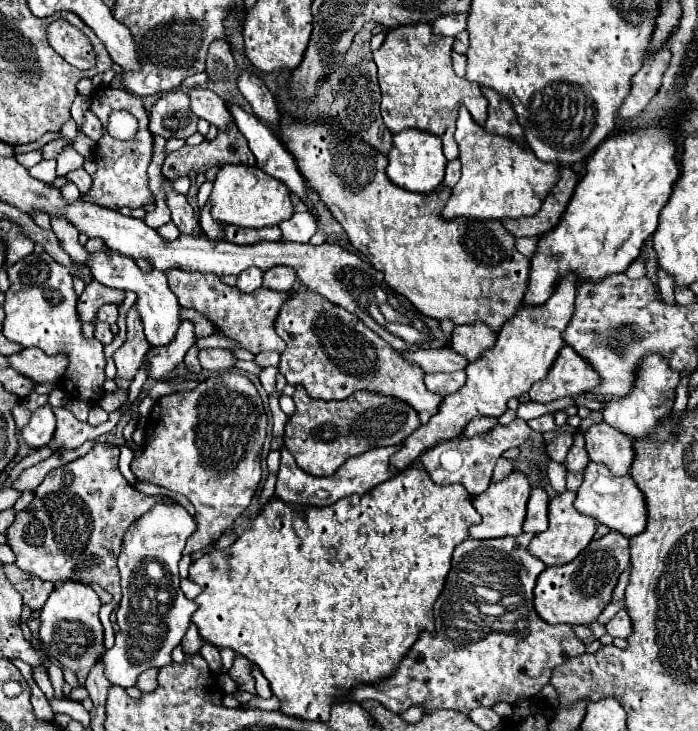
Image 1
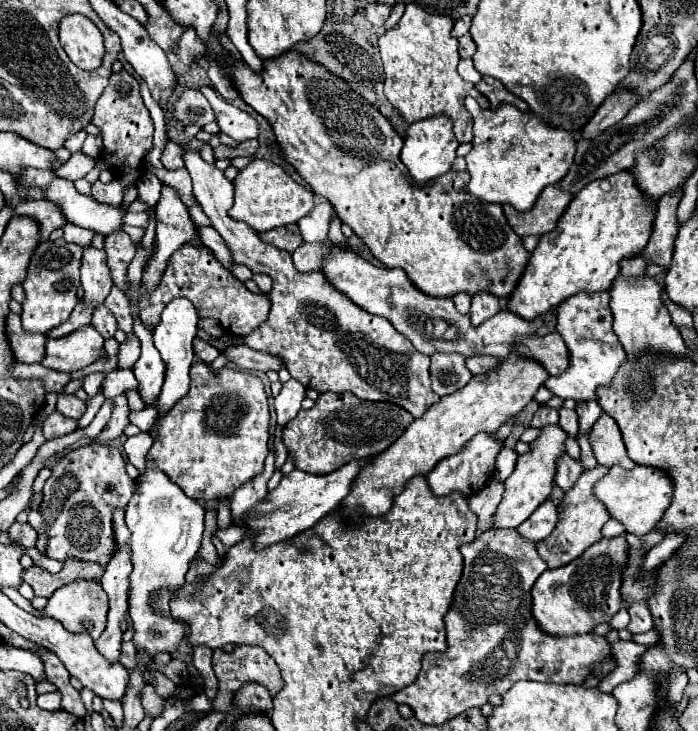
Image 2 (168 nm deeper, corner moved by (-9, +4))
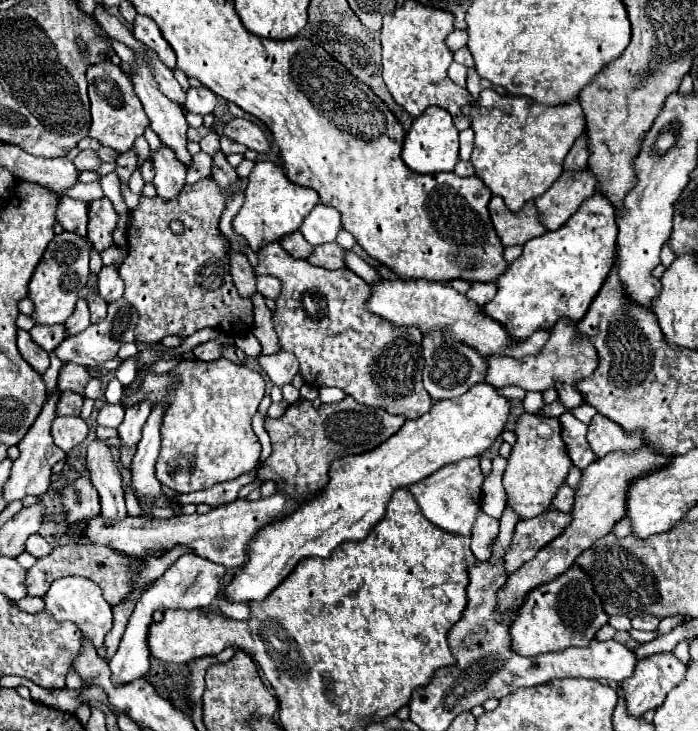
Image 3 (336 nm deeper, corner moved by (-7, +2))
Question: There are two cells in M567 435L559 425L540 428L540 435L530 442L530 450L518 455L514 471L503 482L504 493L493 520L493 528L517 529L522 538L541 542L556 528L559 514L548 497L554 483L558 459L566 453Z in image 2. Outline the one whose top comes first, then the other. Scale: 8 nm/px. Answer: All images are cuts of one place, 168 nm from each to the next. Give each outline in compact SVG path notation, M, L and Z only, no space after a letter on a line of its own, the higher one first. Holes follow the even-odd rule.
M559 425L540 428L540 435L530 442L530 450L518 455L514 471L503 482L504 493L493 520L493 528L518 529L530 515L550 496L558 459L566 453L567 435Z
M546 499L545 502L541 502L540 506L530 515L528 520L525 520L523 524L518 526L517 531L522 538L538 543L553 532L557 526L558 519L557 507L550 499Z

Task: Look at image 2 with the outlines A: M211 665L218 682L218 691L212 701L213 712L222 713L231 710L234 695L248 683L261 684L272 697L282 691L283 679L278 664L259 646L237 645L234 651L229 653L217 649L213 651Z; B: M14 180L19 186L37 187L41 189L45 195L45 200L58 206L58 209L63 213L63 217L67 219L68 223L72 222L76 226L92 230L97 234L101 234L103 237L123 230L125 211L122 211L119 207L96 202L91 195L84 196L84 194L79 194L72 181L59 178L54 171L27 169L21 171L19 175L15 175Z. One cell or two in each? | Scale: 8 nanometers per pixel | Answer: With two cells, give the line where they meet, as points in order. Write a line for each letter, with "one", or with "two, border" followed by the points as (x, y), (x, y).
A: one
B: one

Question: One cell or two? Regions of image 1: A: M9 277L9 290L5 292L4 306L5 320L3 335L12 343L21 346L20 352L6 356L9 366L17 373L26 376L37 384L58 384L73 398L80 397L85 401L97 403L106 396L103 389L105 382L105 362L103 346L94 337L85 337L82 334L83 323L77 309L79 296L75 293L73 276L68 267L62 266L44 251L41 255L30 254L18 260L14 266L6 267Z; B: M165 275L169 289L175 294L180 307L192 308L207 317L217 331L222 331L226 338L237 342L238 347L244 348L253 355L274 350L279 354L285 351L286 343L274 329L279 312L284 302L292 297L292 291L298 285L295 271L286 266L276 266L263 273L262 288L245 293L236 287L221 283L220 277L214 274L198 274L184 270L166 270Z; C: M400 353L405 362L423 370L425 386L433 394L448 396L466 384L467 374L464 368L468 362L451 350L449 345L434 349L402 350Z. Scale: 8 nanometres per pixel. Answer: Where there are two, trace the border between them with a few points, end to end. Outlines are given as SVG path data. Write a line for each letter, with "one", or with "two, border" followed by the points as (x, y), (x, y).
A: two, border (21, 349), (38, 347), (49, 355), (63, 354), (67, 365), (58, 384)
B: two, border (262, 287), (278, 291), (291, 291)
C: two, border (463, 369), (449, 372), (425, 373)

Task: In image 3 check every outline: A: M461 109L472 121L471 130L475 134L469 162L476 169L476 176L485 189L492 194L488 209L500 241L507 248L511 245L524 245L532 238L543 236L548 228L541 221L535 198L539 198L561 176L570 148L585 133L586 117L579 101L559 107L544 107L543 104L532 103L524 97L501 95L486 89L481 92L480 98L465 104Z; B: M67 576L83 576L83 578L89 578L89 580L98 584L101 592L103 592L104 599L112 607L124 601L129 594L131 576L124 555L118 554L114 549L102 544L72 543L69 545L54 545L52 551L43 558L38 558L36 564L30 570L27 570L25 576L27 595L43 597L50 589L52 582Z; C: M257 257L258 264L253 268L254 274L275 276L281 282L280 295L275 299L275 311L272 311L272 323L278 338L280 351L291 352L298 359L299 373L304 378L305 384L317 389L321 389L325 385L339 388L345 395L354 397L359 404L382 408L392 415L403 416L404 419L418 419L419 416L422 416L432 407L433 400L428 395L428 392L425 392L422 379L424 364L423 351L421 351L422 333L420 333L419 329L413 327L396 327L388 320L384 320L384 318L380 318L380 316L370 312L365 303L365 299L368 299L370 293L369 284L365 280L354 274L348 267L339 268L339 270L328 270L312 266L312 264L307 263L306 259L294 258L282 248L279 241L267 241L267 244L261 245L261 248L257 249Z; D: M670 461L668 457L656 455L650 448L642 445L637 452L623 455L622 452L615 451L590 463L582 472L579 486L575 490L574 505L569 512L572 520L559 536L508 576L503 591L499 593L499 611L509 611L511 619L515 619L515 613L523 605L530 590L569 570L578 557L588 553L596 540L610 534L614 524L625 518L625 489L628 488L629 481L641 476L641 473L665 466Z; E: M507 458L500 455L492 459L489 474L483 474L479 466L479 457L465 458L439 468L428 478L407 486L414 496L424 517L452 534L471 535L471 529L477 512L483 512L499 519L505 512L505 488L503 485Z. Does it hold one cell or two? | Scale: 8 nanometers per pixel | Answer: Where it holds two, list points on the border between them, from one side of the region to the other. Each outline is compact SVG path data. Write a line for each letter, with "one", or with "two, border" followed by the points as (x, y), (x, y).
A: two, border (492, 195), (497, 195), (511, 211), (517, 211), (529, 199), (534, 199)
B: one
C: one
D: one
E: two, border (485, 474), (481, 485), (481, 508)

